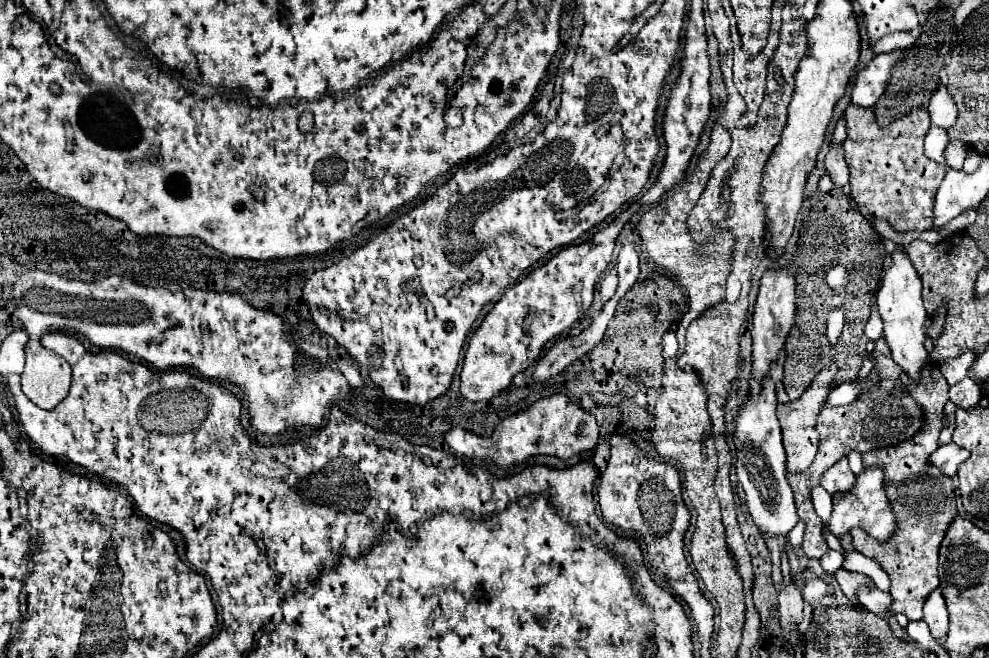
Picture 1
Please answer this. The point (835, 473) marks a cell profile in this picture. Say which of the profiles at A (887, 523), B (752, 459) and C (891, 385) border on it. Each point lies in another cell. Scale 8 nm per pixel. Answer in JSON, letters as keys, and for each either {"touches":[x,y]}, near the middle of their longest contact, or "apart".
{"A":{"touches":[847,491]},"B":"apart","C":{"touches":[830,466]}}

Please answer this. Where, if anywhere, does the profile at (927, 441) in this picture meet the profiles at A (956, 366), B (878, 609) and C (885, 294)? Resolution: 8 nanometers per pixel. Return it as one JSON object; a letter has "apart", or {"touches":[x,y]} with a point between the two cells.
{"A":{"touches":[942,374]},"B":{"touches":[889,603]},"C":{"touches":[920,373]}}

